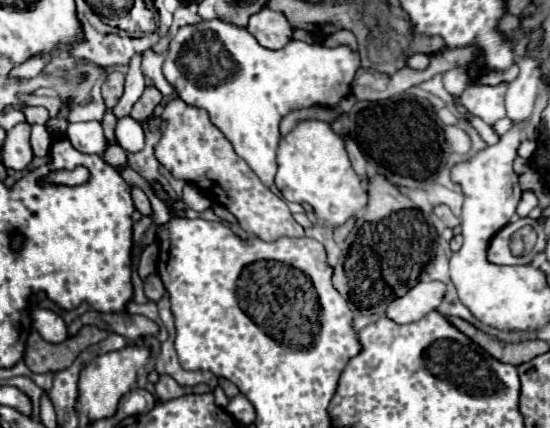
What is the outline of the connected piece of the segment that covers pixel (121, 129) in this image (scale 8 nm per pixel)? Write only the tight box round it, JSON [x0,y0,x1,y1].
[116,118,144,152]

